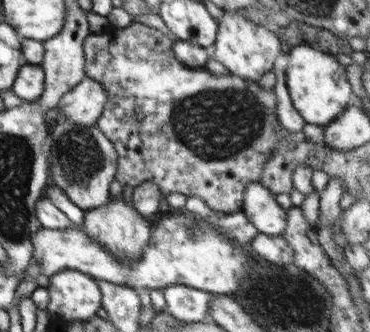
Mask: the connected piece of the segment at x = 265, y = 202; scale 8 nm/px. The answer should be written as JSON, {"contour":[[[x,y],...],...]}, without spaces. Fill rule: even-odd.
{"contour":[[[260,181],[246,184],[241,211],[250,220],[250,223],[254,224],[259,233],[268,236],[282,235],[287,226],[287,210],[277,204],[275,197],[273,192],[268,190]]]}

